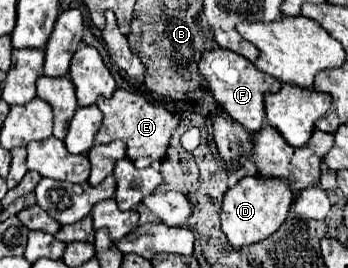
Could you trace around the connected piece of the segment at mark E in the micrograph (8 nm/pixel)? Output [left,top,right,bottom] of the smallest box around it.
[96,89,180,169]

